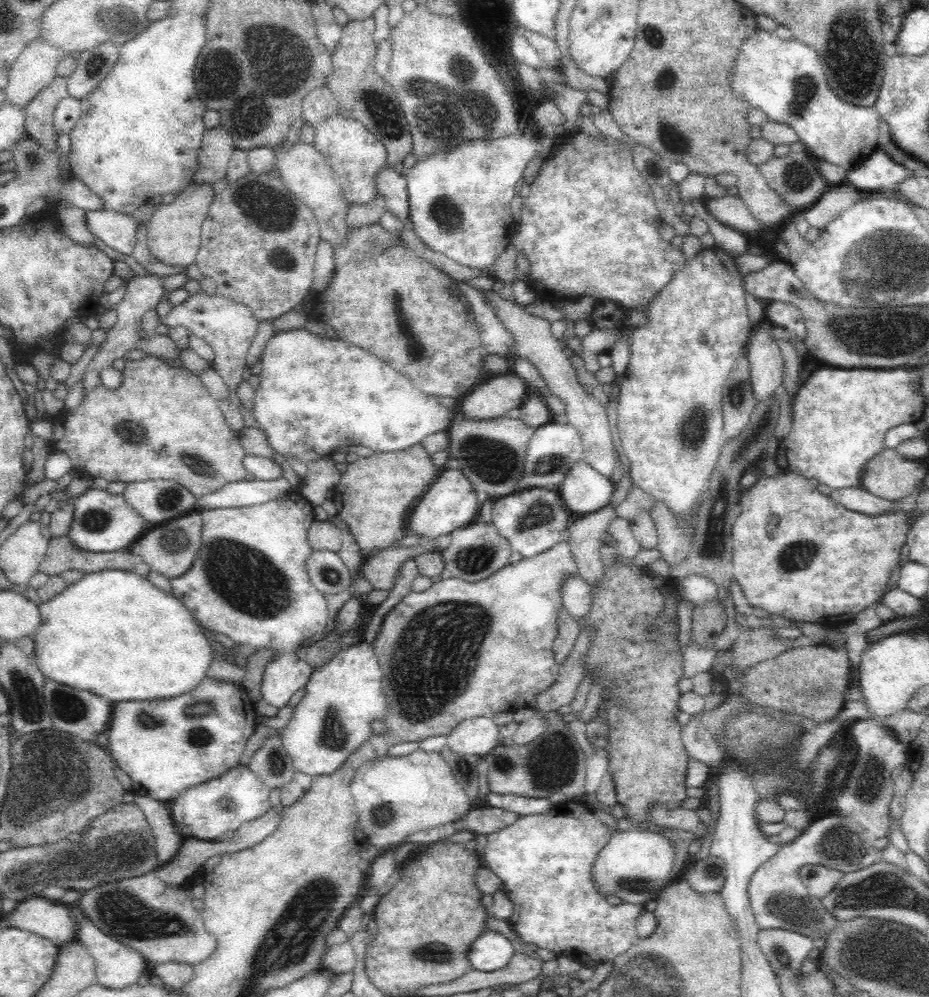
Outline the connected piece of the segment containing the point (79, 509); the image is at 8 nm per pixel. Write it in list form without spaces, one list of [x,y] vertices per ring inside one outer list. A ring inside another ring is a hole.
[[[87,489],[75,499],[74,507],[72,524],[66,535],[74,545],[85,551],[101,553],[130,550],[147,526],[147,522],[133,511],[123,495],[111,494],[106,489]]]

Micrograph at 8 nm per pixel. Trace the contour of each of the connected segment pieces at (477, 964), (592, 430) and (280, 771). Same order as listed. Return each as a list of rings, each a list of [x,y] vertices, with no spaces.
[[[486,932],[471,943],[468,960],[474,970],[494,972],[504,968],[516,953],[517,947],[498,932]]]
[[[493,289],[478,291],[482,293],[484,301],[496,311],[502,325],[506,325],[506,329],[510,330],[510,335],[514,337],[516,356],[523,356],[530,360],[542,375],[548,390],[564,403],[569,424],[578,430],[582,438],[586,463],[602,476],[611,479],[618,454],[613,446],[606,409],[578,381],[574,366],[562,351],[563,343],[552,335],[551,322],[526,312],[514,301],[504,300]]]
[[[281,733],[266,739],[262,746],[254,752],[247,767],[252,769],[270,789],[288,784],[297,771],[292,758],[282,744]]]

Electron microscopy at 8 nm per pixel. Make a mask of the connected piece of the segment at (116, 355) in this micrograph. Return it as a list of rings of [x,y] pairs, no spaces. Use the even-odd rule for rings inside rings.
[[[158,275],[134,276],[132,280],[127,282],[126,292],[121,301],[114,306],[117,309],[117,321],[107,333],[108,336],[101,343],[101,347],[94,355],[92,360],[87,365],[83,374],[82,386],[84,387],[83,396],[85,397],[88,392],[92,392],[96,386],[101,385],[100,372],[108,366],[119,364],[122,356],[129,350],[134,348],[134,344],[141,338],[138,337],[138,330],[141,326],[140,320],[142,316],[154,308],[160,298],[165,294],[164,287],[162,287],[162,279]]]

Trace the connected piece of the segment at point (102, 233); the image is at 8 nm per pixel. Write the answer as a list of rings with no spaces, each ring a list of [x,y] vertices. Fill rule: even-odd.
[[[87,210],[85,223],[90,233],[106,246],[131,255],[137,241],[138,224],[130,214],[113,210]]]

